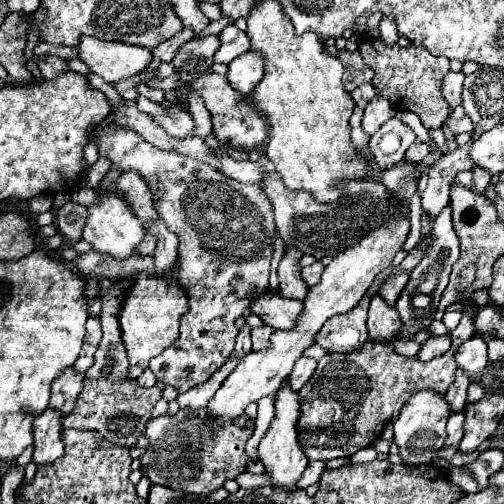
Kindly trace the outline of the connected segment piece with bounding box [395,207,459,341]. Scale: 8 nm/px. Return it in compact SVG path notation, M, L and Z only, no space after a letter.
M447 207L435 219L435 225L433 225L433 243L429 245L429 253L423 257L421 265L417 265L417 269L413 269L413 273L409 277L409 283L403 289L403 293L401 293L401 297L399 297L397 305L395 305L401 321L405 323L405 327L399 331L401 339L407 341L413 333L427 329L429 323L435 319L441 293L443 293L443 289L449 283L449 273L451 273L451 267L453 267L453 263L457 259L459 259L459 239L457 239L455 231L453 231L451 213L449 213L449 207Z

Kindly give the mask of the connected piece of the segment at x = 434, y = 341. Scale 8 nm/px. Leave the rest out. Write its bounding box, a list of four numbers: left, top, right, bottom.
[415,335,453,361]

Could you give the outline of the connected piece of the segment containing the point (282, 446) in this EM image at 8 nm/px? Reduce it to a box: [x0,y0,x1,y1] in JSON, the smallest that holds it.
[259,387,307,491]

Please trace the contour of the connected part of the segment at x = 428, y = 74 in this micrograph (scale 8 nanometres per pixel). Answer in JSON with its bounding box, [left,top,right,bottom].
[359,39,449,129]

